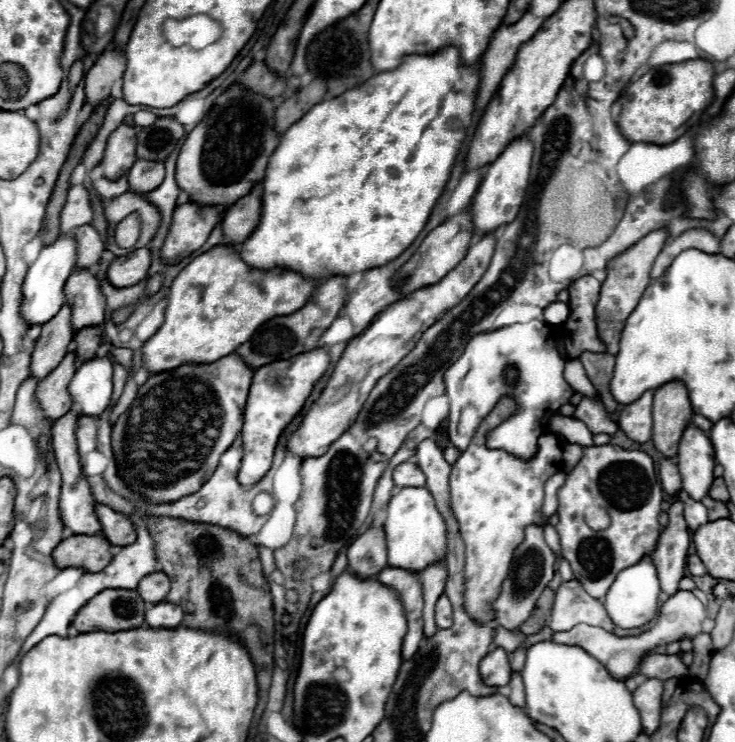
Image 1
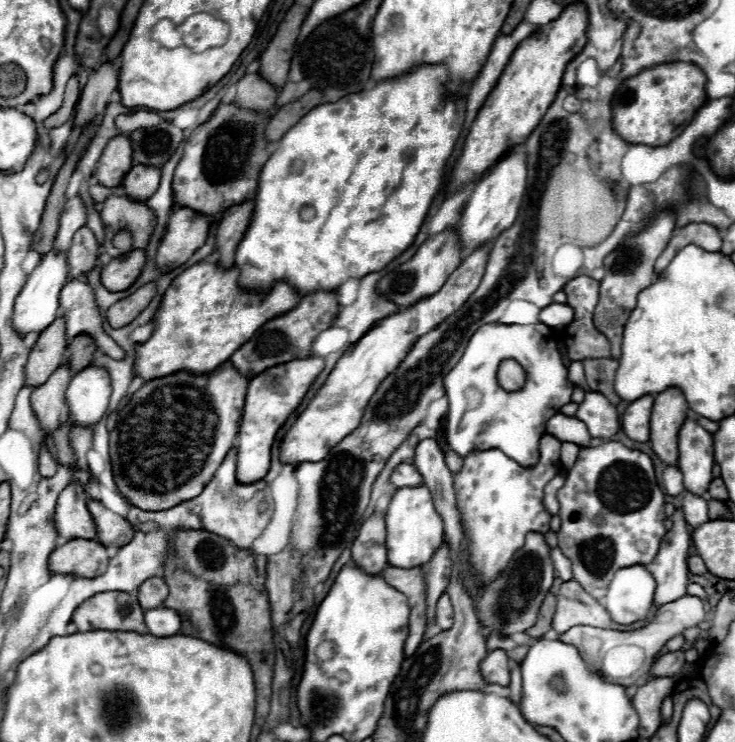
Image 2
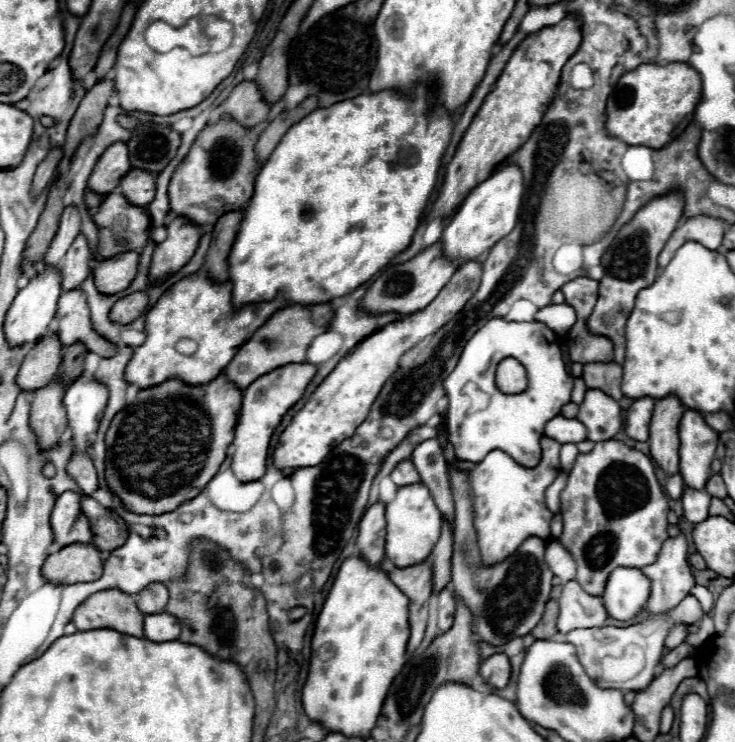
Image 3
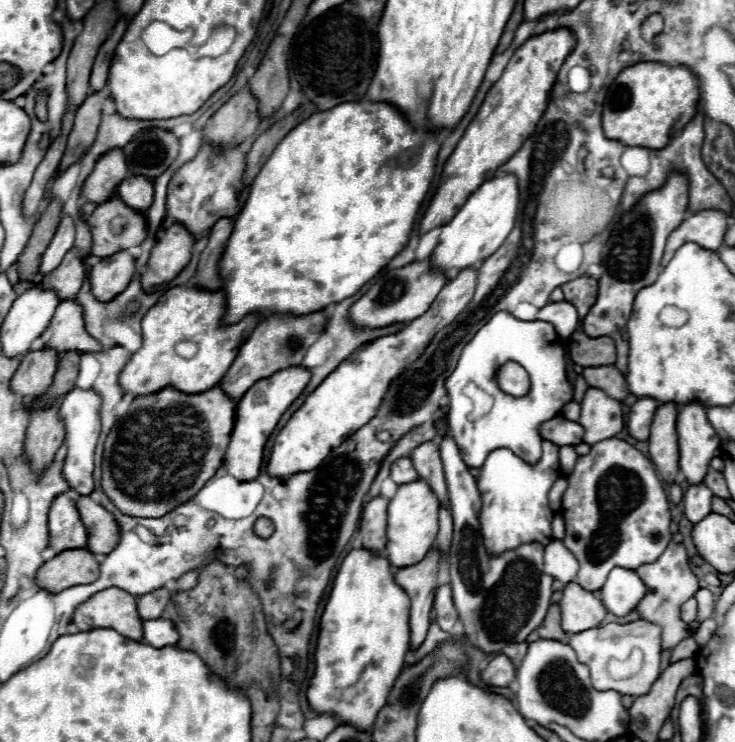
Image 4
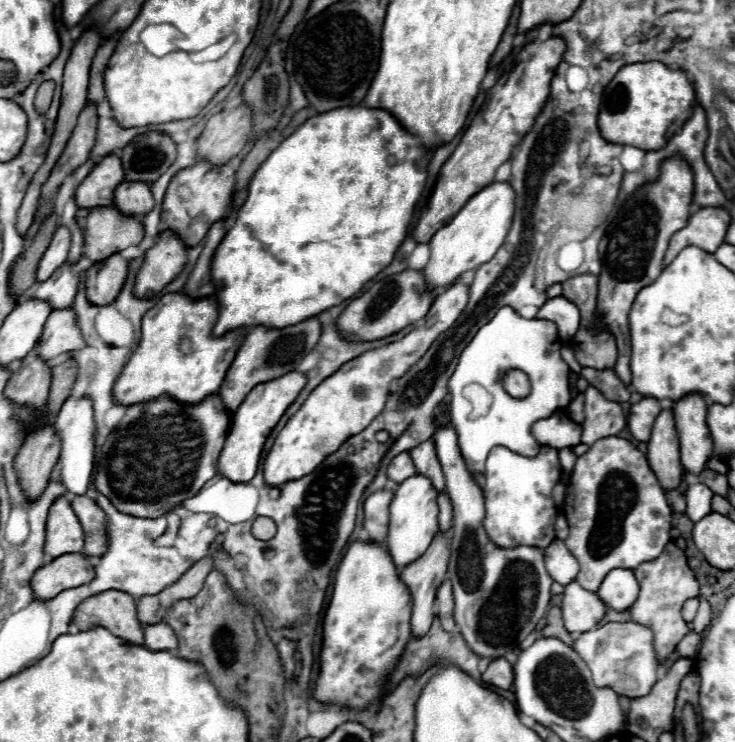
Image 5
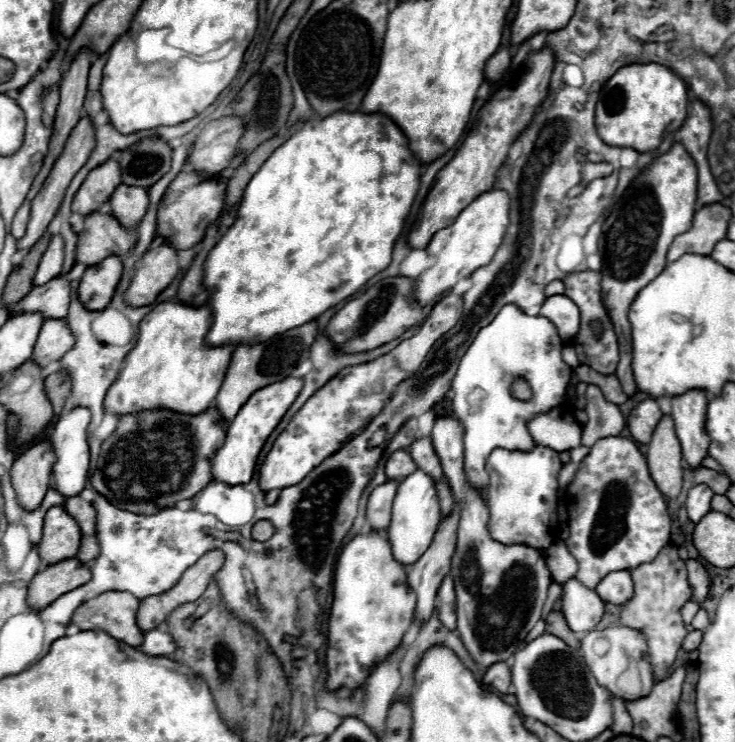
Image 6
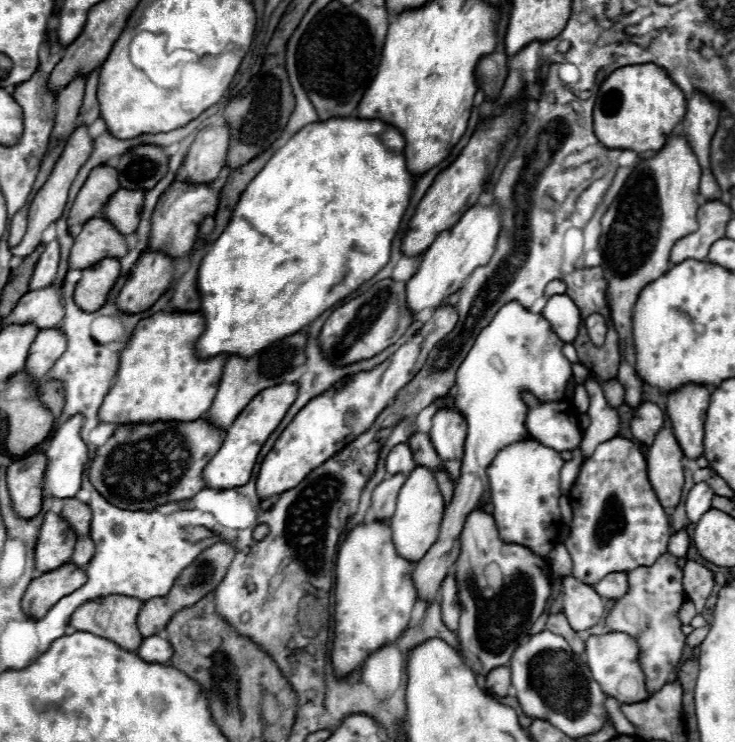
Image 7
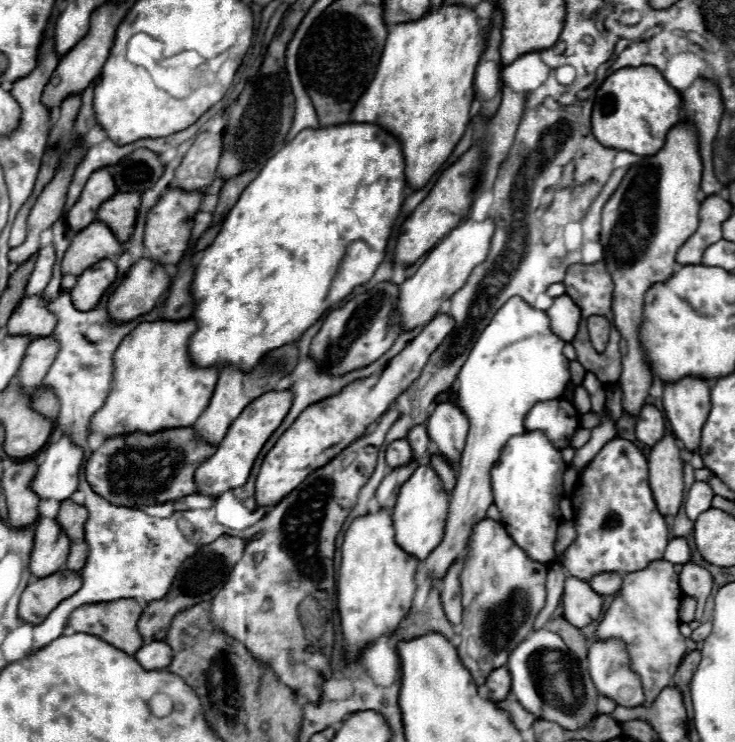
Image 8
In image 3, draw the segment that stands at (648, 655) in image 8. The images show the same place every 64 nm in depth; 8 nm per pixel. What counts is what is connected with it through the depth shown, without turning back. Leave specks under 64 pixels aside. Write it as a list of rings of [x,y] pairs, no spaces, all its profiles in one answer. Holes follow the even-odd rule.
[[[680,534],[676,538],[668,538],[656,558],[654,564],[648,564],[642,568],[642,574],[646,574],[646,578],[650,580],[650,598],[644,606],[644,610],[650,616],[656,614],[664,614],[668,610],[672,610],[674,606],[678,606],[678,602],[682,602],[682,598],[690,596],[690,590],[696,586],[694,576],[692,576],[692,568],[688,564],[688,542],[686,538]],[[676,624],[676,626],[670,630],[670,634],[666,636],[666,642],[664,642],[664,646],[672,650],[672,648],[680,646],[680,644],[686,640],[686,636],[688,636],[688,630],[686,630],[686,626],[684,626],[684,624]]]

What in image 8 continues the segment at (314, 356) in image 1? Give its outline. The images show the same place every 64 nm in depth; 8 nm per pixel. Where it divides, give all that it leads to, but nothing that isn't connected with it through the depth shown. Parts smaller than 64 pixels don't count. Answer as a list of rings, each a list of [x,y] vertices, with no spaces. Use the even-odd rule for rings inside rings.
[[[288,390],[266,392],[260,398],[256,398],[254,402],[250,402],[242,410],[242,414],[230,424],[230,428],[228,428],[222,444],[216,448],[216,452],[206,462],[202,462],[202,466],[198,466],[198,470],[194,472],[196,492],[218,498],[226,490],[246,484],[256,456],[260,454],[262,446],[272,436],[272,432],[282,424],[290,406],[292,406],[292,392],[288,392]]]

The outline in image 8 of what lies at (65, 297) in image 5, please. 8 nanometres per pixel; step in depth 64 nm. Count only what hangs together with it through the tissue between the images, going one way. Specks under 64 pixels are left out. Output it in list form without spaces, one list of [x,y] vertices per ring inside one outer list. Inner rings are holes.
[[[40,296],[22,298],[14,308],[6,330],[10,336],[48,336],[56,326],[56,316],[46,310],[46,304]]]

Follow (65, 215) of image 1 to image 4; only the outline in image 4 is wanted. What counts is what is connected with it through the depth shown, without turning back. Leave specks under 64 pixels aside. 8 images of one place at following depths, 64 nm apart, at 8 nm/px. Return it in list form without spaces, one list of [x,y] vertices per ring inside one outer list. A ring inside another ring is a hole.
[[[64,216],[64,218],[60,220],[60,224],[58,224],[58,230],[56,230],[54,238],[50,240],[50,244],[48,244],[48,248],[46,248],[44,256],[42,256],[40,270],[38,270],[40,276],[46,276],[46,274],[50,274],[54,268],[60,266],[60,262],[62,262],[64,256],[66,256],[66,252],[68,252],[68,250],[72,248],[72,244],[74,244],[74,234],[76,234],[76,232],[74,232],[72,218]]]

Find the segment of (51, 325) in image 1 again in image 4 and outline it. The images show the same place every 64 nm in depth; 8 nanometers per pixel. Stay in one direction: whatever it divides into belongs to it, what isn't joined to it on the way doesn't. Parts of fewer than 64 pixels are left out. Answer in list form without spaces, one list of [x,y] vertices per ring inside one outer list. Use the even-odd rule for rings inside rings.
[[[28,352],[24,354],[14,378],[10,380],[10,388],[20,396],[34,396],[40,398],[46,394],[48,386],[52,384],[54,372],[58,368],[58,354],[56,352]]]

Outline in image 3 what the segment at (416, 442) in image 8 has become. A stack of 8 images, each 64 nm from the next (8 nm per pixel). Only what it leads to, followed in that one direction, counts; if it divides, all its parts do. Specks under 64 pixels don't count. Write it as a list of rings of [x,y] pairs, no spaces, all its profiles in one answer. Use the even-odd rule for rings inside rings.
[[[436,438],[426,440],[414,448],[412,464],[418,470],[422,484],[428,486],[428,490],[434,496],[434,502],[438,510],[450,520],[450,526],[454,522],[454,500],[450,490],[450,478],[448,478],[448,466],[444,452]]]

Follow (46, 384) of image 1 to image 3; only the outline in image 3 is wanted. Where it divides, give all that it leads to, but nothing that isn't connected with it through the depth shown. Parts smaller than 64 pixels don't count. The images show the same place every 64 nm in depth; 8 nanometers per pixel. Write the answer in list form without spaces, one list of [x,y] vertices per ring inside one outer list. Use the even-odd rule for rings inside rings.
[[[56,378],[46,388],[34,392],[30,410],[30,428],[38,438],[40,450],[48,452],[58,446],[62,432],[66,430],[66,410],[62,404],[64,386]]]

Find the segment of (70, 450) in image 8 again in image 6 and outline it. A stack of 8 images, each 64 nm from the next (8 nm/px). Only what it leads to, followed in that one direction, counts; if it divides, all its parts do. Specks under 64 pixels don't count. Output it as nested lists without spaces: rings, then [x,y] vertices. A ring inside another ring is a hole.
[[[74,408],[70,412],[62,412],[54,430],[50,434],[50,442],[56,454],[56,462],[52,466],[52,484],[50,488],[58,490],[62,496],[78,496],[86,486],[86,476],[90,468],[90,448],[86,442],[86,430],[90,424],[90,412],[86,408]]]

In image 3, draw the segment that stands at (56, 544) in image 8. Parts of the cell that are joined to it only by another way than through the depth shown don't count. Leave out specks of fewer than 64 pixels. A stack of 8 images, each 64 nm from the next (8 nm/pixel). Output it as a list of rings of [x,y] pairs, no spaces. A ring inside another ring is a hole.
[[[64,492],[54,502],[54,514],[50,514],[50,526],[54,526],[54,542],[64,548],[70,544],[88,544],[92,540],[88,518],[80,508],[80,494]]]

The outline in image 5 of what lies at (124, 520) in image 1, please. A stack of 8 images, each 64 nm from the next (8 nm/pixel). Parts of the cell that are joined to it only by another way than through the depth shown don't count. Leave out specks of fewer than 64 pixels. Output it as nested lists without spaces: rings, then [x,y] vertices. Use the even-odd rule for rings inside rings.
[[[76,496],[70,502],[74,514],[80,520],[80,526],[84,530],[84,550],[82,554],[86,558],[102,556],[106,552],[106,532],[104,532],[104,512],[100,506],[96,506],[94,500],[86,496]]]

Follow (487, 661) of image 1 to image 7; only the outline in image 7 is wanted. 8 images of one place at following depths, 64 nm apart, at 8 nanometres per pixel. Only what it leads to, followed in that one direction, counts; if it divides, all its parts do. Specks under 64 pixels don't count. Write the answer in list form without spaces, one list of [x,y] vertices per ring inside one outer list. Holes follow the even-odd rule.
[[[500,666],[500,668],[494,668],[488,676],[486,676],[486,682],[492,690],[494,696],[506,696],[508,694],[508,688],[510,688],[510,668],[508,666]]]

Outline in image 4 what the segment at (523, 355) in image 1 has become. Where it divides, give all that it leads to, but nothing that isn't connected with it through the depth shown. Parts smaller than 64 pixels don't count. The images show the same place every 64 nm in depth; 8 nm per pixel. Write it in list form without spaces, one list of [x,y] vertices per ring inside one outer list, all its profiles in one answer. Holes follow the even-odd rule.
[[[506,310],[494,314],[490,322],[486,322],[486,326],[482,326],[464,346],[454,374],[446,378],[446,392],[450,396],[450,434],[454,436],[466,466],[480,468],[486,456],[496,448],[508,448],[530,464],[538,462],[542,452],[538,426],[554,418],[554,414],[572,402],[564,350],[554,326],[542,320],[518,320]],[[508,360],[522,364],[530,376],[530,392],[522,398],[514,398],[498,386],[498,368]],[[464,396],[470,396],[474,414],[464,414]]]

